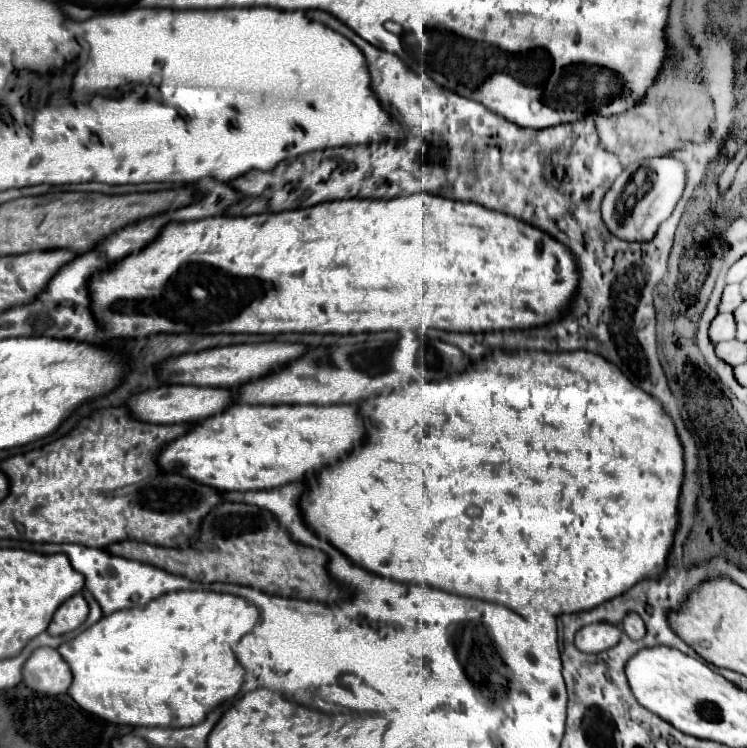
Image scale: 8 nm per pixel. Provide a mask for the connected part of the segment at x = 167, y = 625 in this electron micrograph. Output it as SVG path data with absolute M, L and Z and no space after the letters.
M182 590L152 600L144 610L118 610L98 620L98 624L80 632L74 640L64 642L58 652L68 660L74 680L70 696L88 712L114 724L130 726L194 726L220 702L234 698L244 684L244 668L236 660L232 646L260 620L258 608L238 596Z

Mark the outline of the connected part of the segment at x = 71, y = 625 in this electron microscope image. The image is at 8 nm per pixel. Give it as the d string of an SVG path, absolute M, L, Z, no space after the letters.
M74 594L72 598L68 598L54 614L50 626L48 626L48 634L50 636L60 636L66 632L76 630L78 626L82 626L82 622L88 616L88 604L84 600L82 594Z

